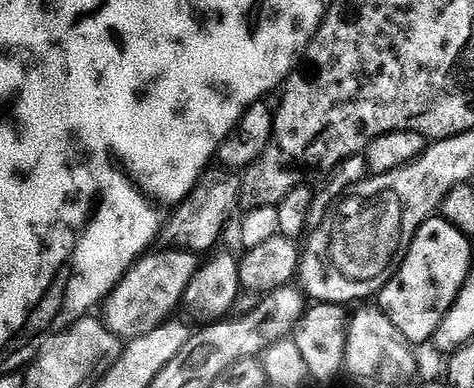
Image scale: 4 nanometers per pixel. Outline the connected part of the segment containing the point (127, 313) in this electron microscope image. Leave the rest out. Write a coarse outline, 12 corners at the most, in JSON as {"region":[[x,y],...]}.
{"region":[[147,251],[104,300],[120,338],[175,315],[200,260]]}

